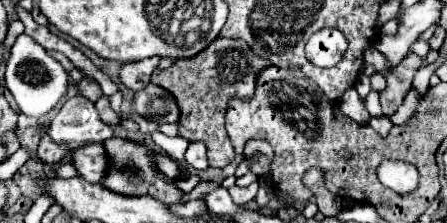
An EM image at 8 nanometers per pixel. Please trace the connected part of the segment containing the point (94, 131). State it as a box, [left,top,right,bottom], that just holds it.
[49,96,113,152]

